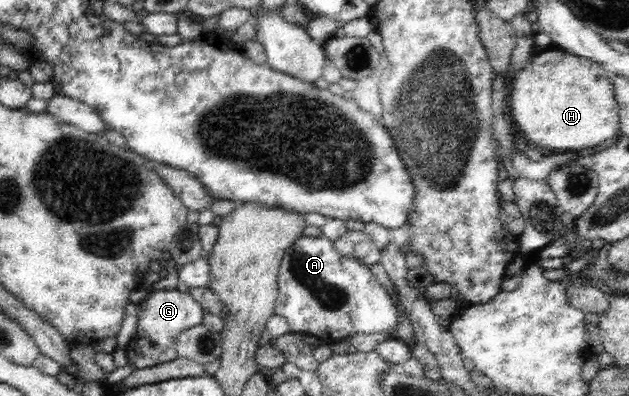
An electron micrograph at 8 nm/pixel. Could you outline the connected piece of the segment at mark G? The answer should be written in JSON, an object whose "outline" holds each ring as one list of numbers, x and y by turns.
{"outline":[[160,290,148,295,148,297,142,296,142,300,136,305,138,310,137,330,133,335,130,343,125,347,129,364,133,368,144,369,154,367,160,364,168,363,177,358,176,351,176,339,177,336,186,329,202,324,202,319,205,315,205,310,198,301,191,297,191,293,179,290]]}

